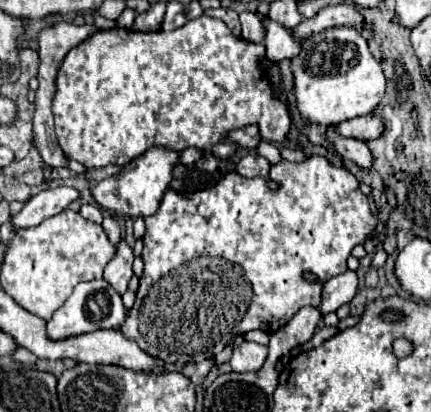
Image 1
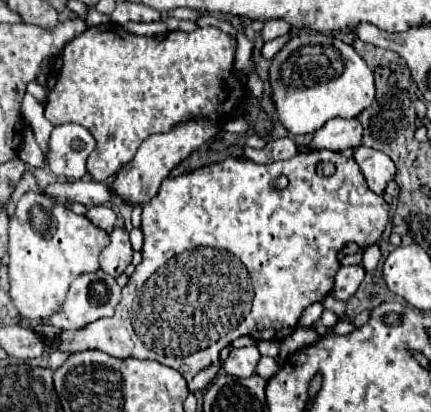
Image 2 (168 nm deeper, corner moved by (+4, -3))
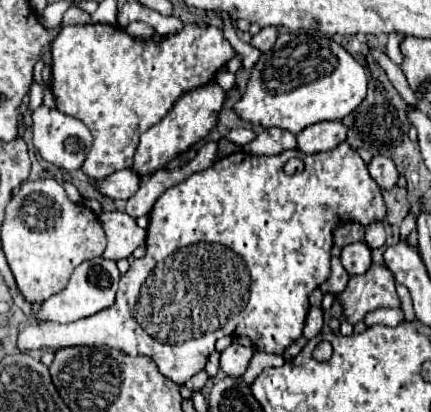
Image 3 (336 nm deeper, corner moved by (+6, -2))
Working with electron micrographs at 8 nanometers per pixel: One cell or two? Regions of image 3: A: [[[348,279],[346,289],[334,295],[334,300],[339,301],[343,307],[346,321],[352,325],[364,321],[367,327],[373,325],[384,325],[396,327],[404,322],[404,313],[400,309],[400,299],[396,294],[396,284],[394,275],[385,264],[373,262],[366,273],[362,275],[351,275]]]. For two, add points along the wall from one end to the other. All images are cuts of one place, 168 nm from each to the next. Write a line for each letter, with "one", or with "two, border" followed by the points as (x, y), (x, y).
A: two, border (399, 308), (397, 306), (375, 308), (365, 316), (364, 320)

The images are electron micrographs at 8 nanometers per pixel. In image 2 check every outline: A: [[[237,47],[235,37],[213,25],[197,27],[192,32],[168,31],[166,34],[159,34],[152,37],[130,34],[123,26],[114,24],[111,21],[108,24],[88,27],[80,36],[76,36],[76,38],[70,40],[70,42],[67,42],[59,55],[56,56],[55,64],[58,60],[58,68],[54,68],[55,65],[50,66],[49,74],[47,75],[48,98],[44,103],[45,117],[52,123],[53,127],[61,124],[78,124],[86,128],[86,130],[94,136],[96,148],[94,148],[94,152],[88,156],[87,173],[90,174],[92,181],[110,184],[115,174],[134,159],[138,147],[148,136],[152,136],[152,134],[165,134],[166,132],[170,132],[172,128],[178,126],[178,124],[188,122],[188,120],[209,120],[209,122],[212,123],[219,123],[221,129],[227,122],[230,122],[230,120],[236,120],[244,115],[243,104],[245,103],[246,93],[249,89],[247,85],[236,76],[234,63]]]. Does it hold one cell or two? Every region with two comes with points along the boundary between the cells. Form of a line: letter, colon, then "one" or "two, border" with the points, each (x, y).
A: one

